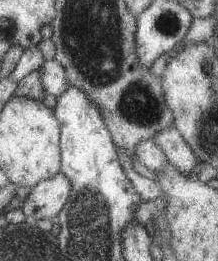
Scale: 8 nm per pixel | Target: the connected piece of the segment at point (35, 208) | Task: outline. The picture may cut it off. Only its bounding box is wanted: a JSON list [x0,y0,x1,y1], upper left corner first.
[22,173,71,224]

